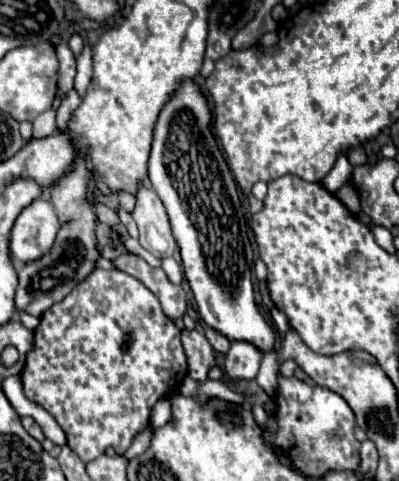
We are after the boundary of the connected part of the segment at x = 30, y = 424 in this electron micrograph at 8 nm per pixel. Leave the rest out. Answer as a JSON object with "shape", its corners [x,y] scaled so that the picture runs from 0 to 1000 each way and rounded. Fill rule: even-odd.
{"shape":[[[60,867],[60,871],[55,871],[55,884],[60,884],[60,892],[65,892],[90,917],[110,917],[110,913],[115,913],[110,900],[105,900],[105,892],[100,892],[100,884],[95,884],[80,867]]]}

